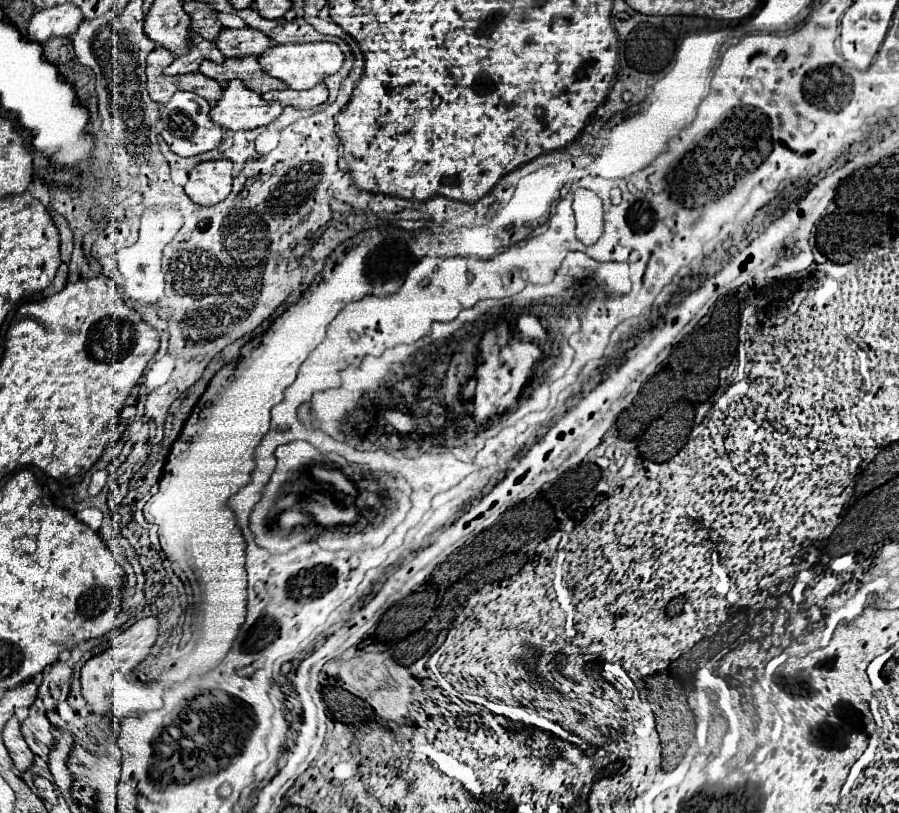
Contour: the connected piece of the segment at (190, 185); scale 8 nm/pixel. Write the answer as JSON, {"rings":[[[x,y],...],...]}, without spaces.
{"rings":[[[226,158],[200,162],[188,174],[184,190],[200,206],[222,202],[232,190],[232,162]]]}

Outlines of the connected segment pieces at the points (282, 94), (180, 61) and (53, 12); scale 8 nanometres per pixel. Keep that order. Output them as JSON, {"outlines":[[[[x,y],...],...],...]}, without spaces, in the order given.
{"outlines":[[[[318,84],[310,90],[280,90],[280,92],[266,92],[262,94],[264,100],[276,100],[282,106],[292,106],[292,108],[300,108],[300,110],[308,110],[308,108],[318,108],[320,104],[326,102],[328,98],[328,88],[324,84]]],[[[206,40],[202,42],[202,46],[192,46],[188,54],[174,58],[174,62],[164,70],[164,74],[166,74],[166,76],[178,76],[178,74],[196,72],[198,66],[200,66],[200,62],[202,62],[204,58],[210,58],[212,62],[222,64],[222,62],[224,62],[224,56],[222,56],[220,52],[210,54],[212,48],[216,48],[216,46],[214,46],[212,42],[206,42]]],[[[62,4],[62,6],[46,8],[34,14],[28,36],[34,42],[44,42],[52,36],[70,36],[76,32],[82,20],[84,16],[76,4]]]]}

